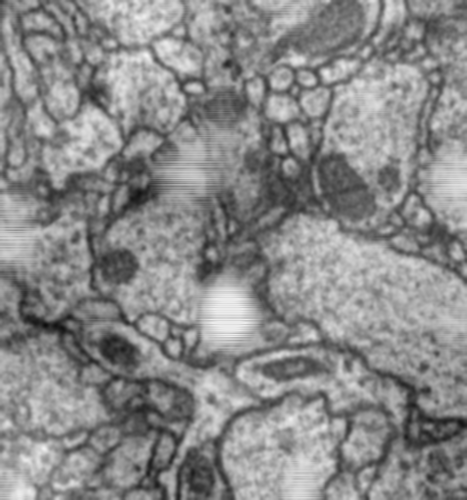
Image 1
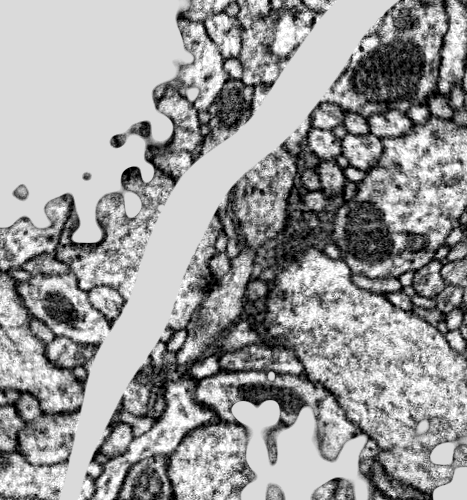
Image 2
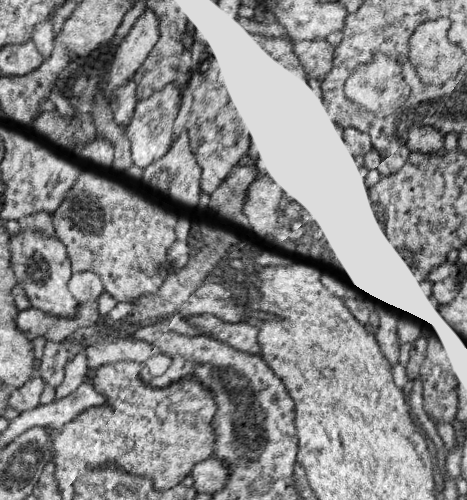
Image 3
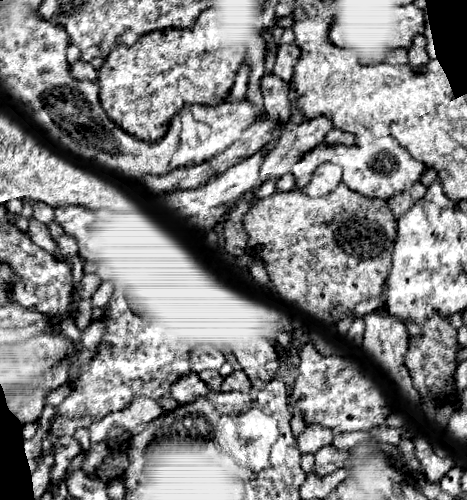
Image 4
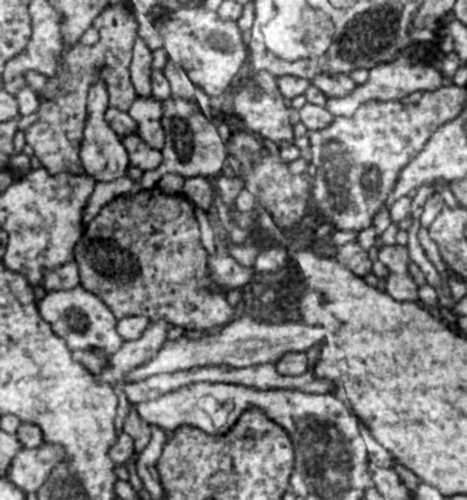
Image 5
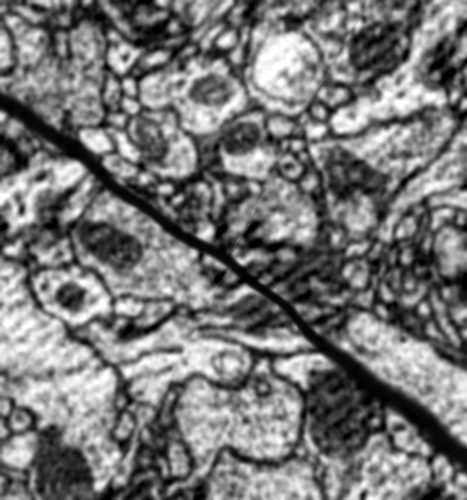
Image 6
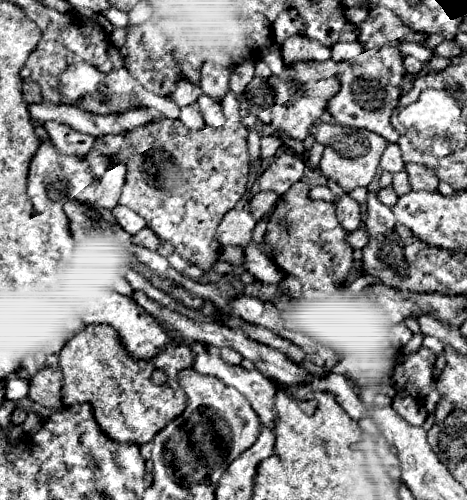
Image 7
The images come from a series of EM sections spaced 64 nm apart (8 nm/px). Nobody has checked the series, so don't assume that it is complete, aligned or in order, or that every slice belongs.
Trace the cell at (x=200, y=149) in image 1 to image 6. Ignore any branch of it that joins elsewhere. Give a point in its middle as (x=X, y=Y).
(x=170, y=151)

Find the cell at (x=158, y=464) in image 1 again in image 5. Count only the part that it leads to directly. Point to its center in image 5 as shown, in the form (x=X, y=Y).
(x=121, y=453)

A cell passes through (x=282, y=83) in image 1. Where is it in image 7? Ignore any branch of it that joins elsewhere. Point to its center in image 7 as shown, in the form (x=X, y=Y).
(x=391, y=162)

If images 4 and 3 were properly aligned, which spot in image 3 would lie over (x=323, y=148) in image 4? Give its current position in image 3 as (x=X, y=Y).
(x=41, y=300)

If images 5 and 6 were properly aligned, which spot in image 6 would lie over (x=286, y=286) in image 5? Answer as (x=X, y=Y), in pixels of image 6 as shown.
(x=277, y=267)

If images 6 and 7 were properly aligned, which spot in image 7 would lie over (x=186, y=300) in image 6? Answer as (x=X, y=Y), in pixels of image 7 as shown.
(x=178, y=251)

